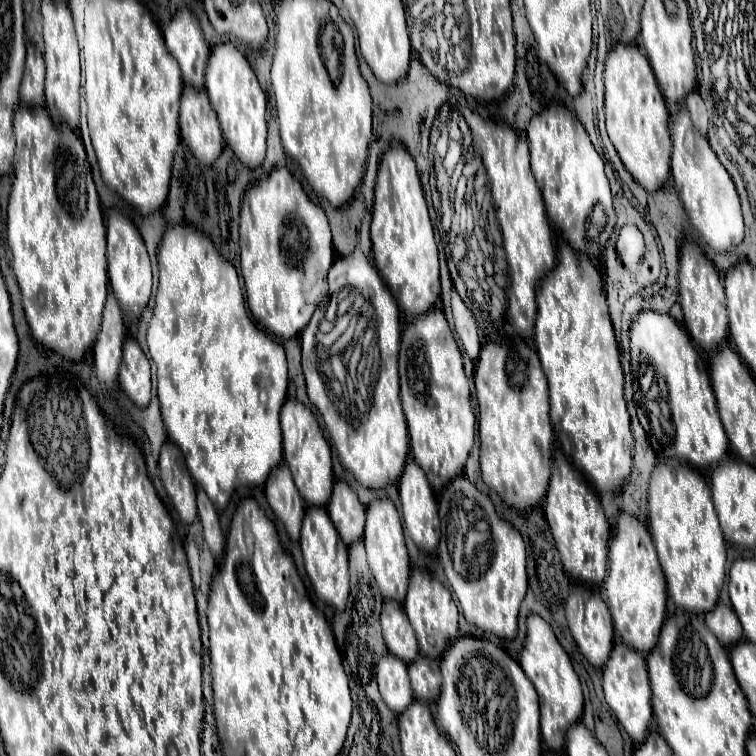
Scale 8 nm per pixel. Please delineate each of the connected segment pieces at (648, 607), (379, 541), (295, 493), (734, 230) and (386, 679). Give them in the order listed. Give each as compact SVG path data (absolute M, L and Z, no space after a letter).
M627 512L619 516L615 536L609 542L609 576L603 588L613 616L613 626L621 640L639 652L655 648L667 610L667 582L647 524Z
M377 498L367 506L367 526L365 526L363 542L367 548L369 568L375 576L375 582L377 582L383 598L403 602L403 598L407 594L407 586L409 586L411 562L409 562L407 546L405 546L401 516L399 516L391 498Z
M287 464L275 468L271 478L267 480L265 494L275 516L285 524L291 540L299 540L305 508L303 508L303 498L291 478L291 470L287 470Z
M679 106L673 112L669 130L671 130L671 140L673 140L671 176L675 182L675 190L679 192L679 198L691 218L691 224L705 238L705 242L717 252L725 252L731 246L741 244L745 230L743 230L739 194L725 166L719 162L717 154L711 150L709 140L699 130L695 130L691 116L687 114L683 106Z
M385 654L377 664L377 682L379 692L385 700L385 704L401 714L411 702L413 702L413 690L409 684L407 664L393 654Z

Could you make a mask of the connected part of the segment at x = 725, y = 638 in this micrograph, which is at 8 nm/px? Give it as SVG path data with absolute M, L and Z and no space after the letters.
M719 602L711 612L707 612L705 622L709 626L709 630L719 638L719 642L723 646L735 644L743 638L743 630L739 626L739 618L733 612L731 606L725 606L723 602Z

